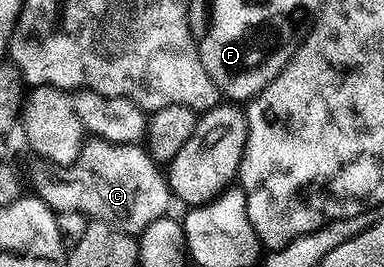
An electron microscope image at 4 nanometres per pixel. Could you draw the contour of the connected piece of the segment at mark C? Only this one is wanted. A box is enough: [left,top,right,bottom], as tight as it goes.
[35,139,170,235]

